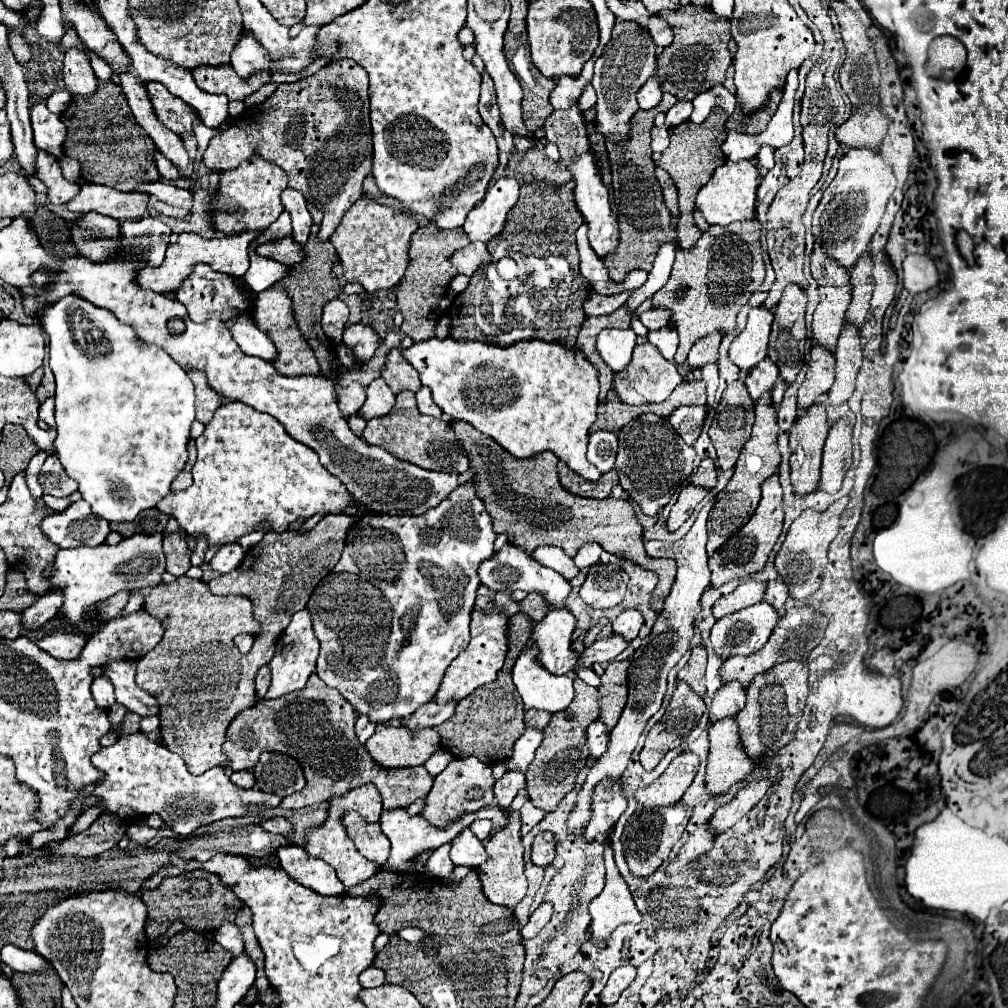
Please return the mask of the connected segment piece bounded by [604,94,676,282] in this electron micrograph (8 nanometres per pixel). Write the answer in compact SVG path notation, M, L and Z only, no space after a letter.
M662 94L662 100L652 110L638 110L636 116L632 116L632 132L628 134L628 140L624 144L612 144L612 140L606 140L606 152L608 152L608 164L612 172L612 188L616 198L616 208L620 216L620 244L616 252L608 258L604 258L604 266L608 270L608 276L612 282L622 282L628 272L642 268L650 272L654 256L664 242L676 242L676 230L672 226L672 216L668 208L662 202L662 188L654 176L654 162L652 162L652 150L650 150L650 130L654 126L654 116L660 112L668 112L676 104L676 98L672 94Z

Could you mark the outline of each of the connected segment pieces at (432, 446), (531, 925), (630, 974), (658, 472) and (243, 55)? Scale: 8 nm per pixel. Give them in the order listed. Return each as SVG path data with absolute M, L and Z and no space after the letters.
M414 392L396 394L394 410L382 418L372 418L366 422L364 436L368 444L380 446L386 452L392 452L398 460L412 462L426 470L442 470L442 472L466 472L470 468L468 456L464 454L458 438L454 436L450 424L446 420L438 420L432 416L424 416L416 408Z
M548 902L540 904L540 906L534 910L534 914L530 916L528 924L522 928L522 938L524 938L524 940L530 940L532 936L536 936L536 934L548 924L550 916L552 916L552 904L548 904Z
M620 966L620 968L616 968L610 974L610 980L608 980L606 988L600 994L600 1002L604 1006L614 1004L620 998L620 994L632 984L634 978L636 978L636 968L634 966Z
M642 414L618 430L618 456L614 470L620 476L620 486L642 508L642 512L656 516L692 474L694 456L694 448L676 434L668 420L656 414Z
M244 32L240 42L236 44L236 50L232 52L232 68L242 76L250 76L252 72L260 70L270 70L270 56L268 52L258 44L258 40Z

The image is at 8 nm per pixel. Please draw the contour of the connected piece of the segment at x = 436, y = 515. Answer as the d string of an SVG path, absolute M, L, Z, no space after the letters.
M472 482L458 486L438 508L432 508L422 516L364 514L350 528L340 562L312 592L306 606L310 614L306 610L292 614L288 628L278 638L276 652L268 662L272 682L266 698L280 698L302 690L308 676L316 670L318 658L318 676L328 686L336 688L360 716L364 714L376 724L412 716L422 704L436 696L440 680L450 666L448 660L454 660L468 646L470 614L480 586L478 566L482 560L492 558L492 554L492 522L476 496Z

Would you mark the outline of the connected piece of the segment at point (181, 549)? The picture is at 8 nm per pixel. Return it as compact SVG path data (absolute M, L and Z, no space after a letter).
M178 534L164 536L164 554L166 554L166 570L168 572L180 572L180 576L192 566L190 557L191 551L186 546L186 540Z

